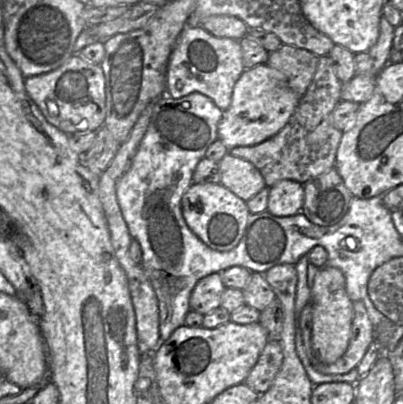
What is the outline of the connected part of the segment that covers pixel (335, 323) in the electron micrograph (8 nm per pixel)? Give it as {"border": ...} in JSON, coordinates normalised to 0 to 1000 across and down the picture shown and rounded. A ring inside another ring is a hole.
{"border":[[[806,658],[789,668],[772,710],[769,750],[777,760],[777,871],[799,899],[824,901],[859,871],[873,827],[876,745],[861,728],[856,683],[844,666]]]}

